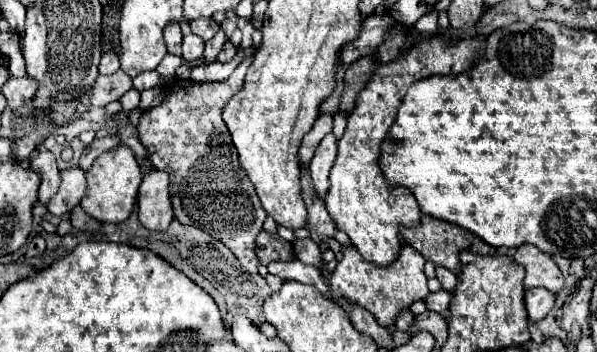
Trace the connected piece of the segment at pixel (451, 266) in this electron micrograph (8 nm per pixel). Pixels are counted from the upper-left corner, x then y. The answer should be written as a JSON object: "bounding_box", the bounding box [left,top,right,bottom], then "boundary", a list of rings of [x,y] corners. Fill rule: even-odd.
{"bounding_box":[399,215,497,275],"boundary":[[[421,215],[421,227],[417,227],[417,229],[403,229],[401,227],[399,235],[407,245],[413,245],[427,261],[433,261],[435,265],[447,267],[455,275],[461,273],[461,261],[459,261],[461,251],[471,251],[475,255],[491,255],[491,257],[497,255],[495,247],[483,243],[483,239],[479,239],[477,235],[471,235],[471,231],[461,229],[457,225],[451,225],[451,223],[445,223],[445,221],[439,221],[439,219],[433,219],[429,215]]]}

